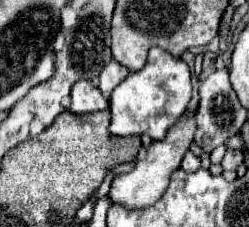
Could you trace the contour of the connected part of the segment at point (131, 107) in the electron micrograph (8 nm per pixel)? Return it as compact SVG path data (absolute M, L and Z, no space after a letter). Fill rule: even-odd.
M151 47L147 63L141 71L129 75L111 93L111 133L119 137L147 133L153 141L163 139L167 129L187 111L191 99L191 73L185 61L173 57L161 47Z

